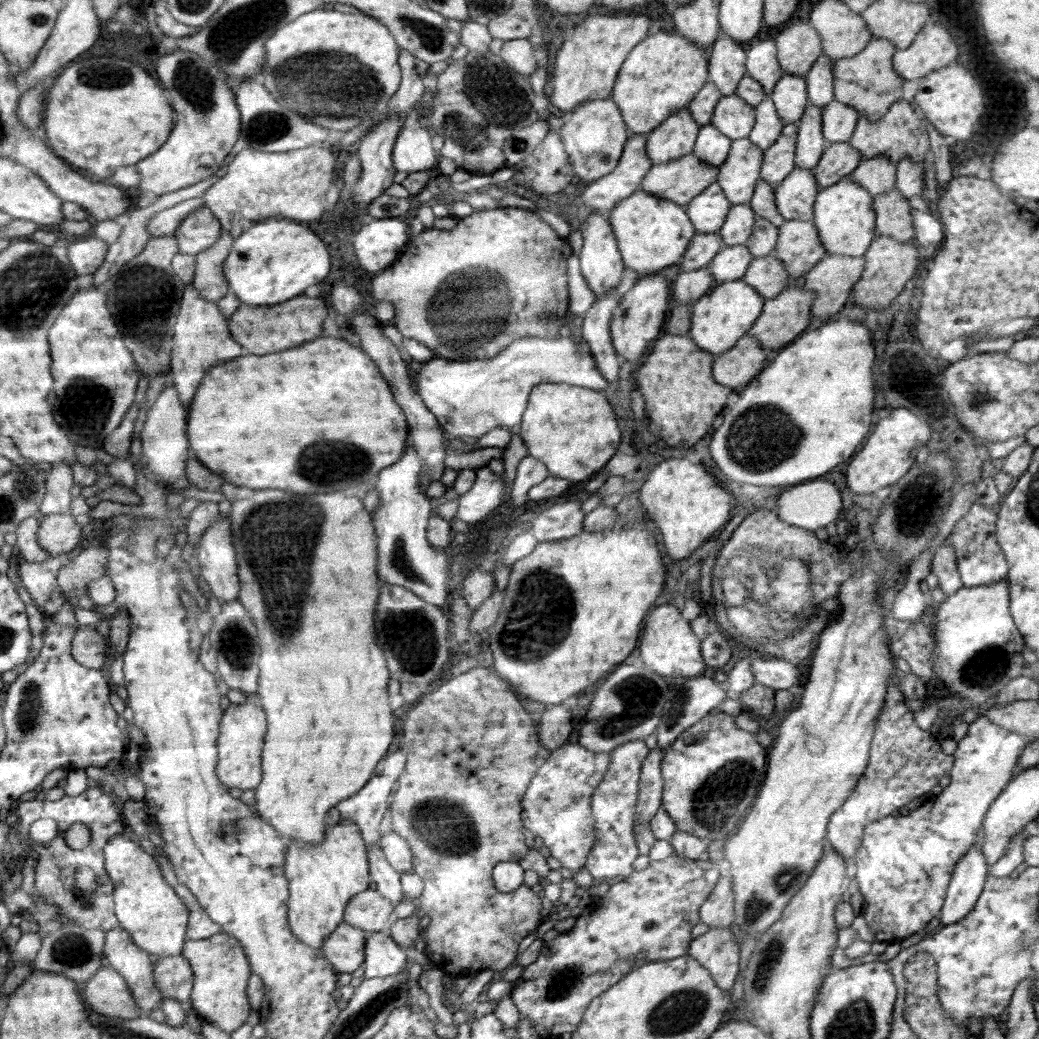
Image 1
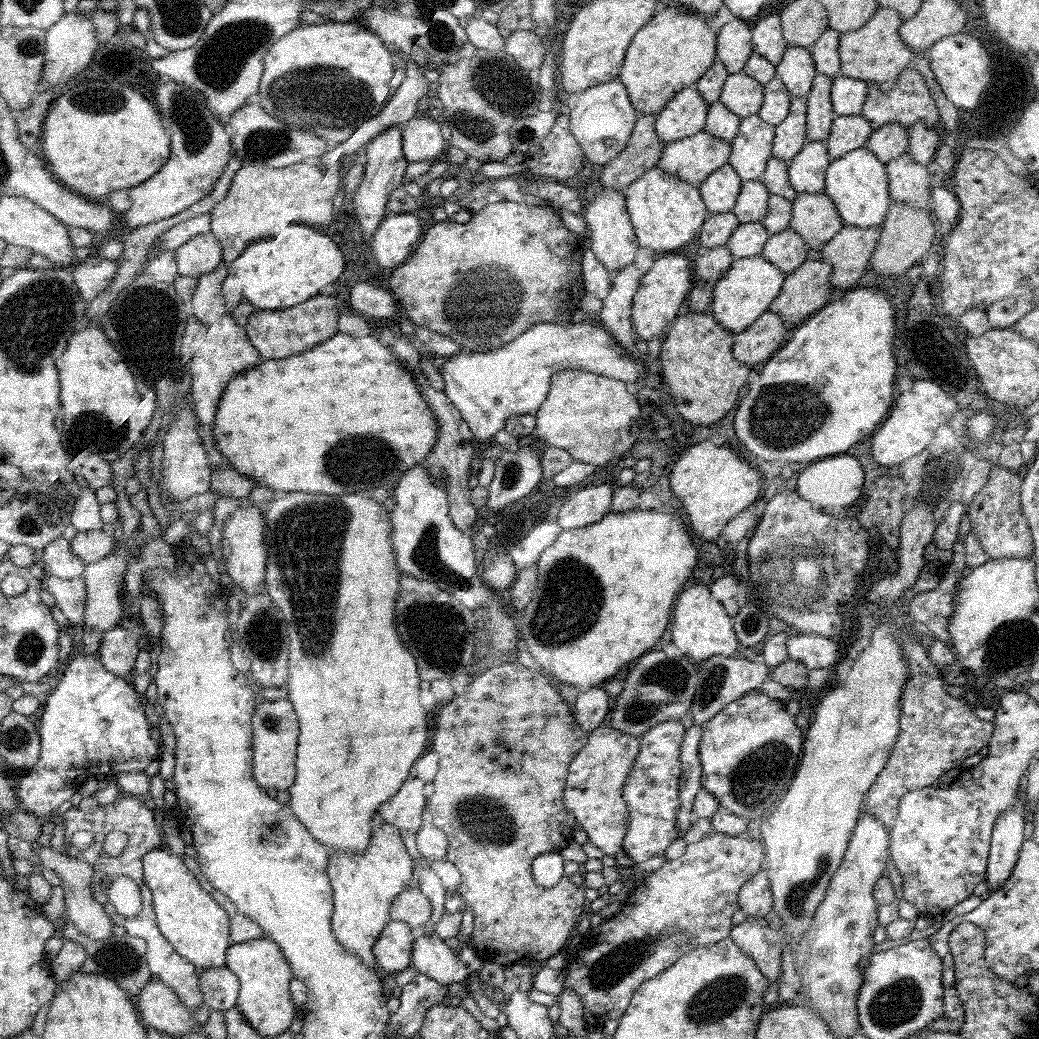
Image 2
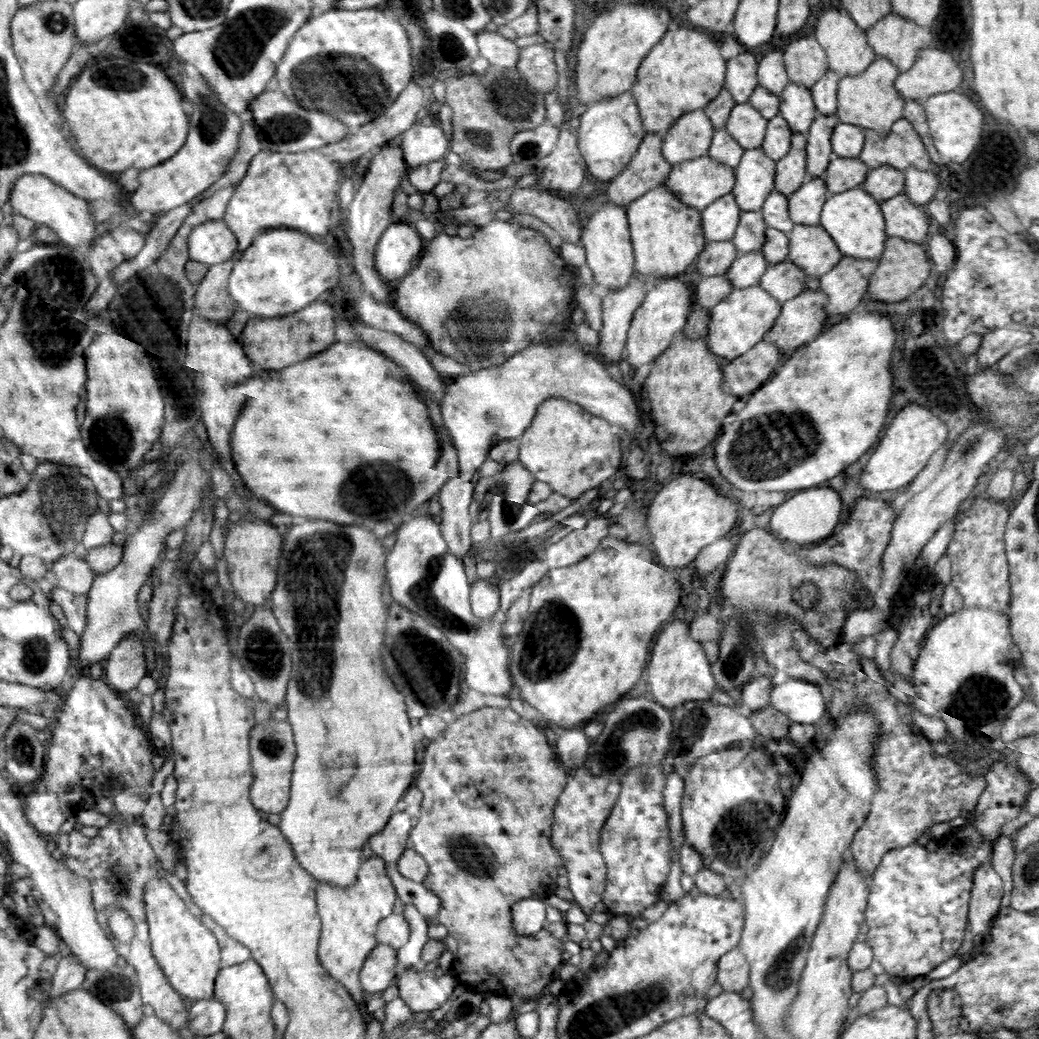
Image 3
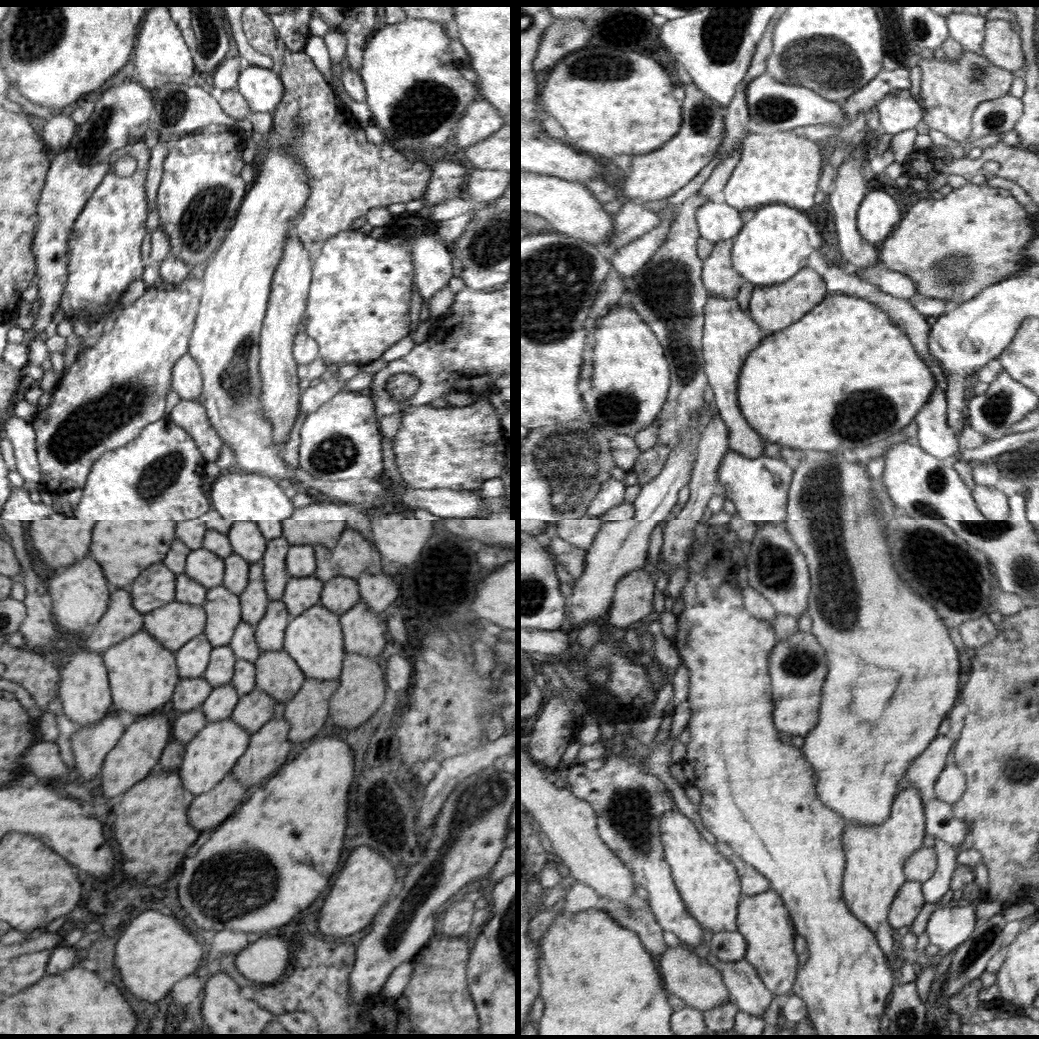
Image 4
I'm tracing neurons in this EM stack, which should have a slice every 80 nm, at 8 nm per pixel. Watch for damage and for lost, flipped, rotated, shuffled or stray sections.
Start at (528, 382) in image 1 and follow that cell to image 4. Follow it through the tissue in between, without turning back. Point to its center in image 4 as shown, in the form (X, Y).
(992, 318)

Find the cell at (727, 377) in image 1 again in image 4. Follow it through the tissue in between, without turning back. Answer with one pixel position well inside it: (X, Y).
(211, 809)

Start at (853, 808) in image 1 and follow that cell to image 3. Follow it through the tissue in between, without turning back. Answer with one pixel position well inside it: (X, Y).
(917, 789)

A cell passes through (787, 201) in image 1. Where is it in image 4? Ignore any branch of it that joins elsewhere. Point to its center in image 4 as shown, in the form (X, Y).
(271, 632)

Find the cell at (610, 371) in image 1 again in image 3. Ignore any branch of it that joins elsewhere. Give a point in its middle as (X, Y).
(618, 309)

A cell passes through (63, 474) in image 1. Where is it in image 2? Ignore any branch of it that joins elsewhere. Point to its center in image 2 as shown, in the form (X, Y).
(86, 517)

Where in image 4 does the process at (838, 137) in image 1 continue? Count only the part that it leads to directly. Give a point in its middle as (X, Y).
(302, 561)

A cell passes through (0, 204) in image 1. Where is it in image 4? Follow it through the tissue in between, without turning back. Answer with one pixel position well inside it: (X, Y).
(571, 208)

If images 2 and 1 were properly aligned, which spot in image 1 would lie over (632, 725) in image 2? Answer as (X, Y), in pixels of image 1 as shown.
(597, 738)

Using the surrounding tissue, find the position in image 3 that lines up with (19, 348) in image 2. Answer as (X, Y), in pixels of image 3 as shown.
(43, 334)

